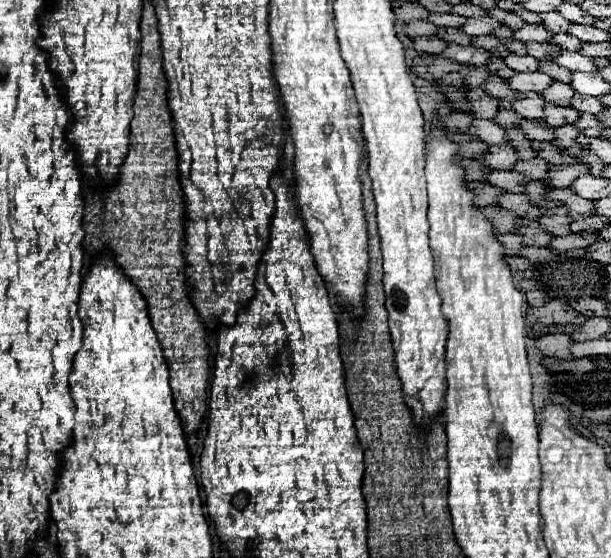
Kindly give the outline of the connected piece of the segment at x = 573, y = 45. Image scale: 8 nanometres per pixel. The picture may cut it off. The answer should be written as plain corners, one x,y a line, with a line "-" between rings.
553,34
551,40
549,40
549,44
559,46
561,50
573,50
573,52
577,52
577,50
583,46
581,40
573,38
573,36
569,36
569,34

